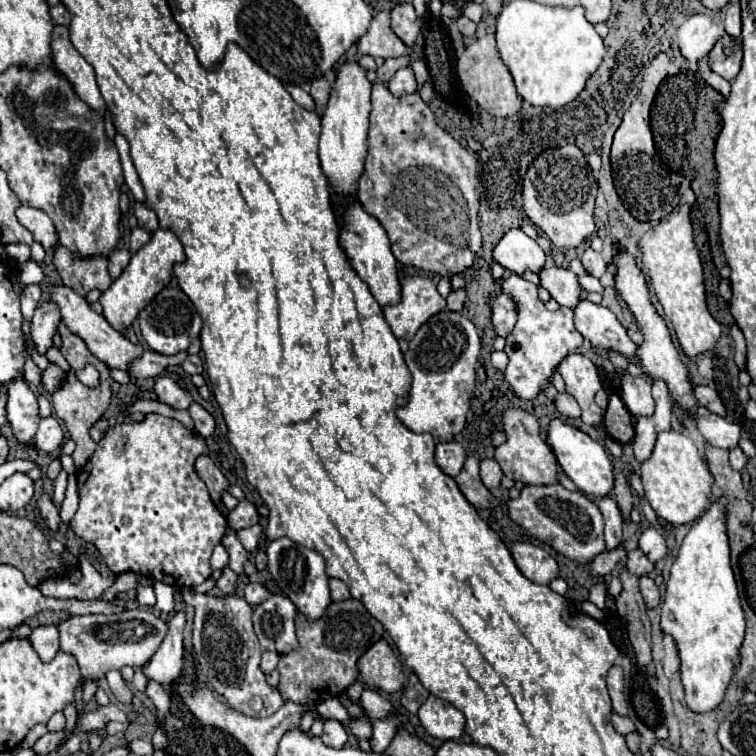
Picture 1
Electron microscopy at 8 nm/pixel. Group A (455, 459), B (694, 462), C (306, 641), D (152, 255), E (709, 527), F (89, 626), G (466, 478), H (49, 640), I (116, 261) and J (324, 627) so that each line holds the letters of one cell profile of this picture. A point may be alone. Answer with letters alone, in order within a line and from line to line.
A
B
C J
D
E
F
G
H
I

